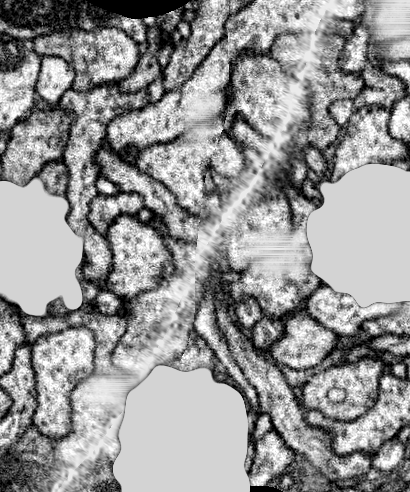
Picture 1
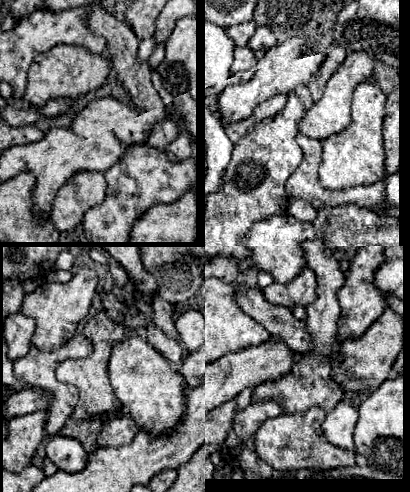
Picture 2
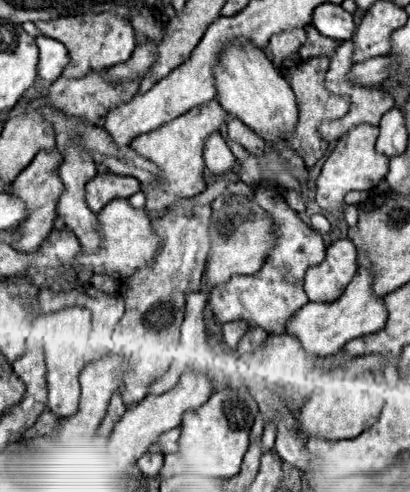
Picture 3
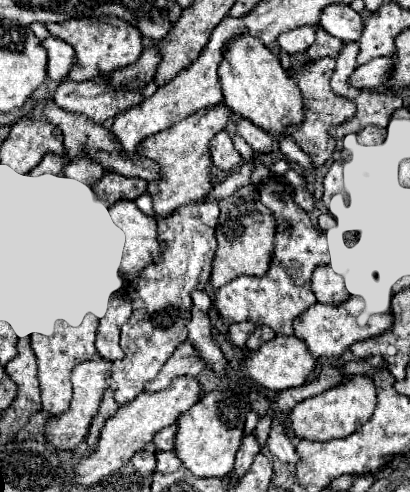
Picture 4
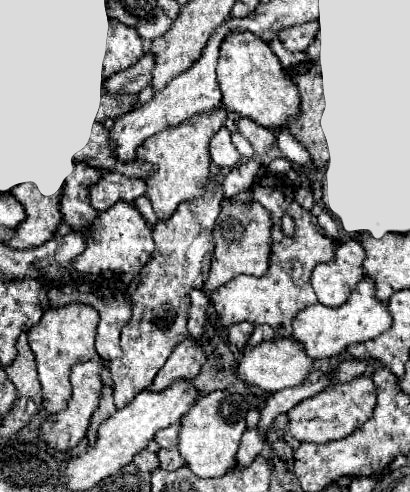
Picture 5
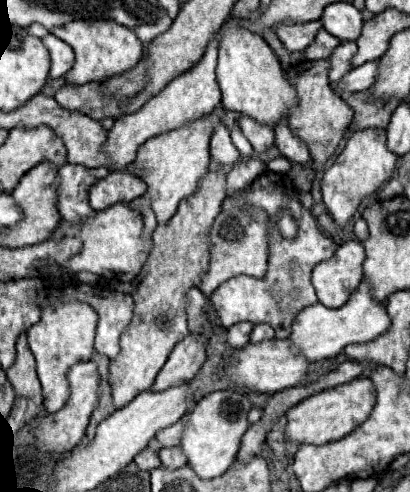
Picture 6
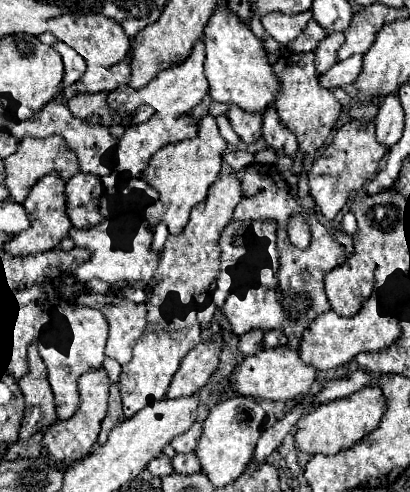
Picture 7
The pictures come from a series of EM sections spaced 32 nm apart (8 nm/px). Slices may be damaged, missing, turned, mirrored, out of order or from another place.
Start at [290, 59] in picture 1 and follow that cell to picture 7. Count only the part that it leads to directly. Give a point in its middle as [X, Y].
[284, 28]

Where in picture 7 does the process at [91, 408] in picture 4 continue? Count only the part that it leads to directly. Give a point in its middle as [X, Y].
[68, 441]

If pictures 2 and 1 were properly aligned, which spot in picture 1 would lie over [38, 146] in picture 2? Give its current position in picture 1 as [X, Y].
[363, 316]

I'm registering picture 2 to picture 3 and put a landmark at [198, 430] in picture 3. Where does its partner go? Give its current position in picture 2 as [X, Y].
[211, 69]

